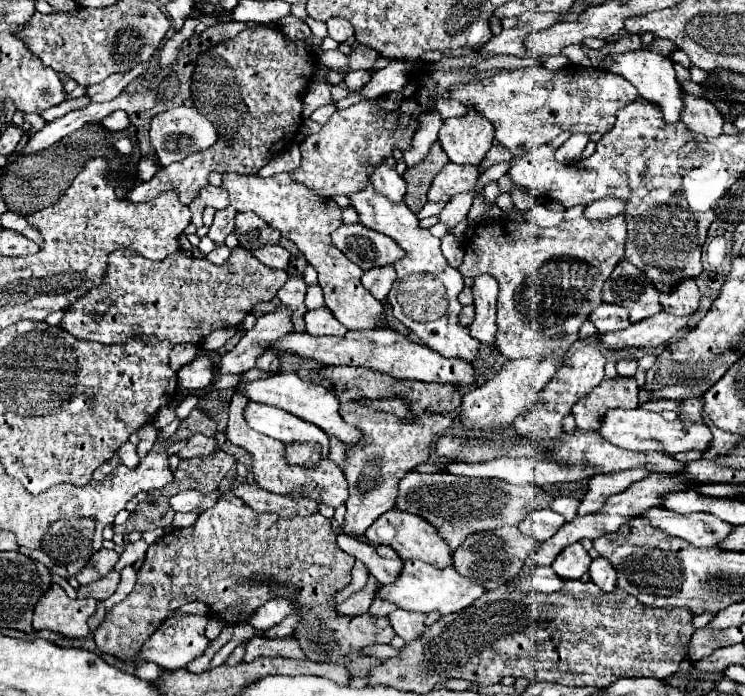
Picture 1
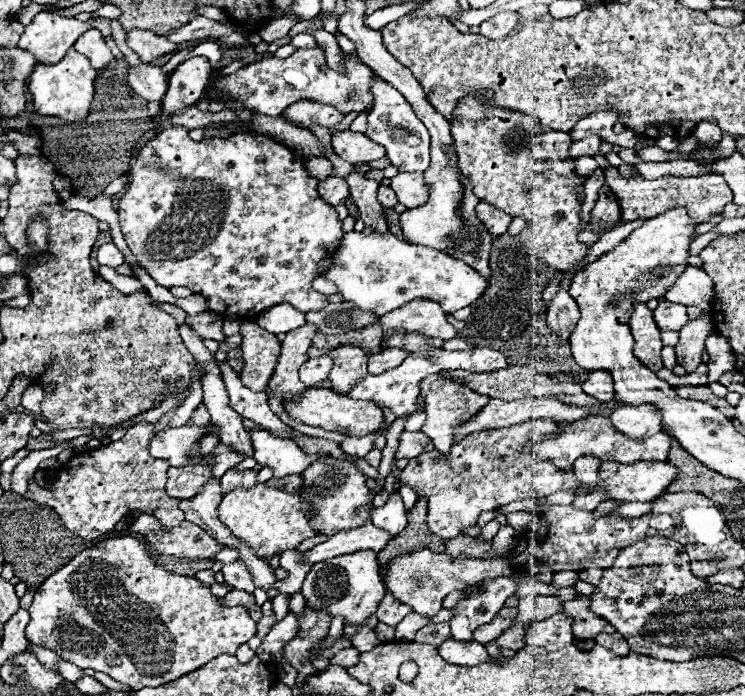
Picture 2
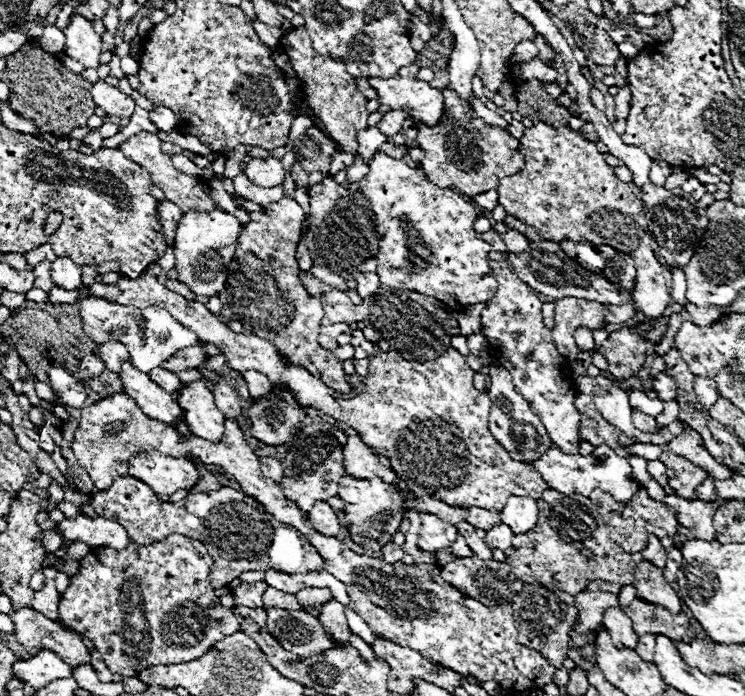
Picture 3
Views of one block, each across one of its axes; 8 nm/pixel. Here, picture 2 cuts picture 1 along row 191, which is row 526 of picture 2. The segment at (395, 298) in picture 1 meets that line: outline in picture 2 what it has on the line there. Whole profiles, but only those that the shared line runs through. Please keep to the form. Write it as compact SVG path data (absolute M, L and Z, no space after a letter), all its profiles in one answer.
M366 522L360 528L352 528L352 530L334 534L326 542L304 552L300 560L308 562L308 564L316 564L316 562L322 562L322 560L328 560L334 556L342 556L342 554L350 554L350 552L358 552L358 550L380 552L388 544L390 538L392 538L390 534L382 532L372 522Z

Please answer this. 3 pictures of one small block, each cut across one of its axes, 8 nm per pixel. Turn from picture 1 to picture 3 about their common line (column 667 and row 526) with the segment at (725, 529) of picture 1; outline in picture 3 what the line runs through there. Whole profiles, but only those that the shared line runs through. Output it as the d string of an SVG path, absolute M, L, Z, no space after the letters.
M510 496L500 512L500 518L504 524L510 524L514 534L528 532L538 520L538 504L528 496Z

